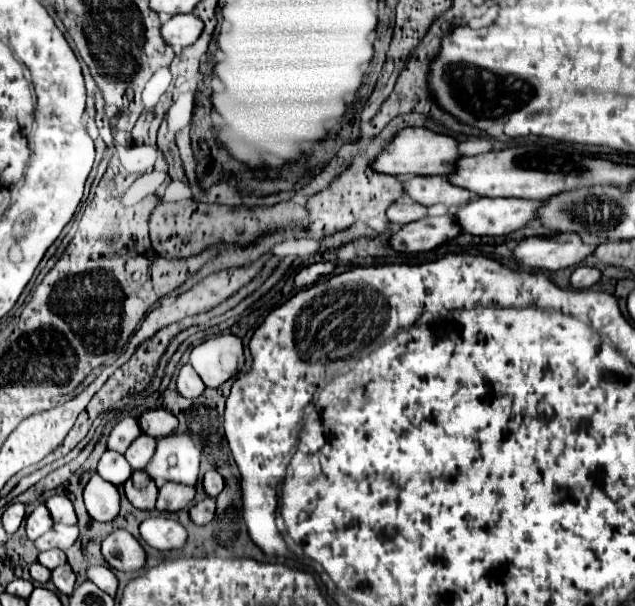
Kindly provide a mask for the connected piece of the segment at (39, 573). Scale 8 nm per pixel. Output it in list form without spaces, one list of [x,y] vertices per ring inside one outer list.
[[[33,563],[31,569],[29,569],[29,573],[31,573],[33,581],[37,581],[37,583],[41,583],[41,585],[51,579],[51,571],[49,571],[47,567],[43,567],[41,563]]]

